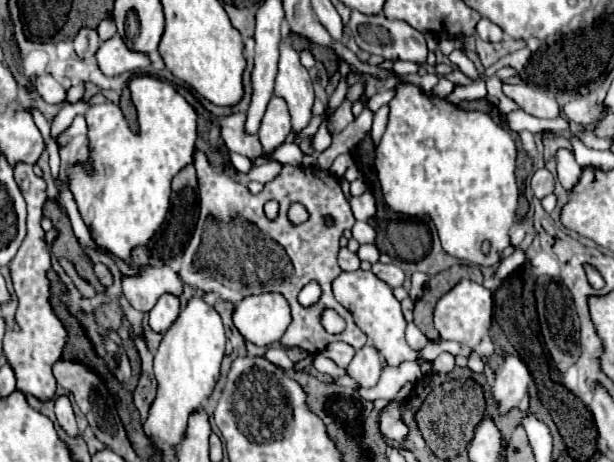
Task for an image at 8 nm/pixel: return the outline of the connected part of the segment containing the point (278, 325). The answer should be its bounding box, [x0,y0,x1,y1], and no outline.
[233,294,291,346]

